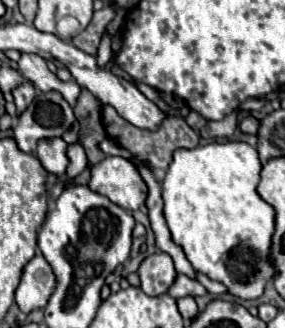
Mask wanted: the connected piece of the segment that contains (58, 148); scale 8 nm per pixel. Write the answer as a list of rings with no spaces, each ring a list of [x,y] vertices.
[[[48,138],[48,140],[40,140],[38,148],[36,148],[36,156],[42,162],[42,166],[56,176],[64,176],[66,174],[66,166],[68,166],[68,156],[66,156],[66,148],[68,144],[62,138]]]

